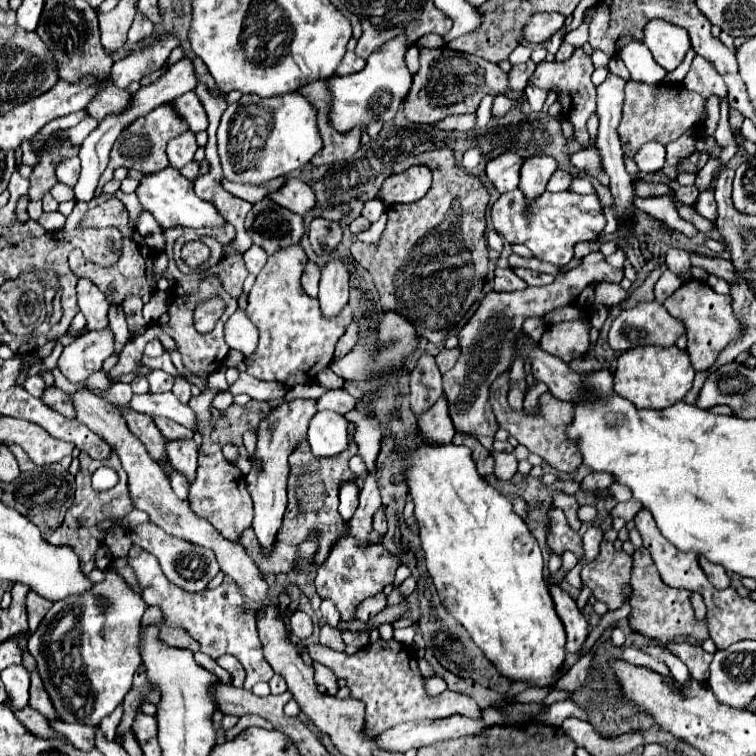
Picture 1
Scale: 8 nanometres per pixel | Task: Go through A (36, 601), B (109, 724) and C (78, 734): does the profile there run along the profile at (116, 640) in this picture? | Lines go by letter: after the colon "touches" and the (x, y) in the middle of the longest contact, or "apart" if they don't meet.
A: touches (43, 617)
B: touches (109, 714)
C: touches (77, 722)

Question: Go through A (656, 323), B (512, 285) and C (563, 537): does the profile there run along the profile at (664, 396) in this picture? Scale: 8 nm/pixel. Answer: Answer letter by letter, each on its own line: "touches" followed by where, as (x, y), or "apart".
A: touches (649, 345)
B: apart
C: apart

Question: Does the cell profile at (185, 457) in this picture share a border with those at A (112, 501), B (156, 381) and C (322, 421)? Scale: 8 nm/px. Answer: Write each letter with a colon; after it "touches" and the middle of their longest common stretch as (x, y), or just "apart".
A: apart
B: apart
C: apart

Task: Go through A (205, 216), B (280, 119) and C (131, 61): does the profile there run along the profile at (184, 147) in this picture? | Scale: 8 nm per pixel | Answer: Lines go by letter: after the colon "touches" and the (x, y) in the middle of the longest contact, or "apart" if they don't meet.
A: touches (174, 167)
B: apart
C: apart

